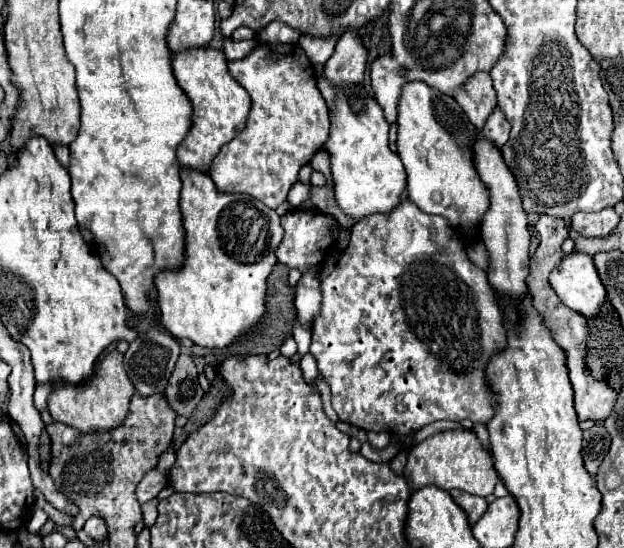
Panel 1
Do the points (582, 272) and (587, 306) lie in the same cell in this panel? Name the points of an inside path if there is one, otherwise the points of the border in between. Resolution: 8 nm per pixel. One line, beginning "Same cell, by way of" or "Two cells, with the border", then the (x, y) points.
Same cell, by way of (571, 290)

